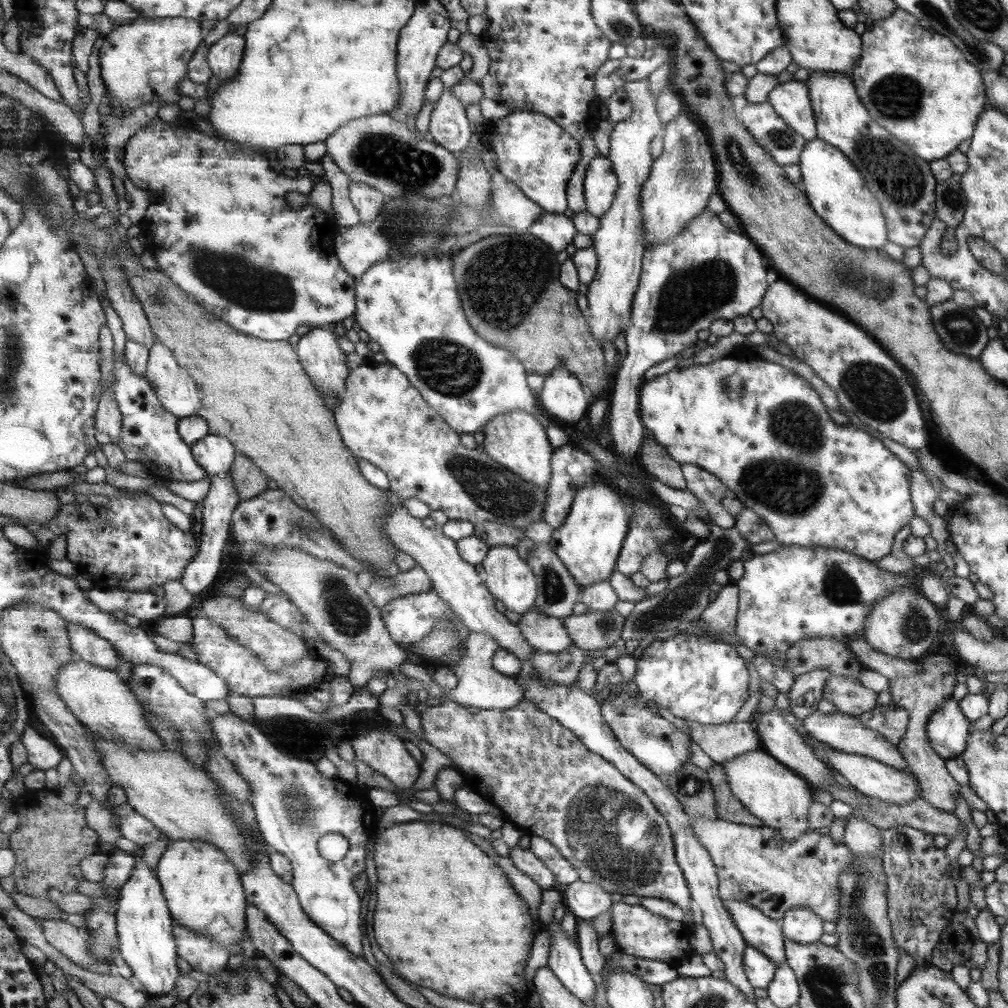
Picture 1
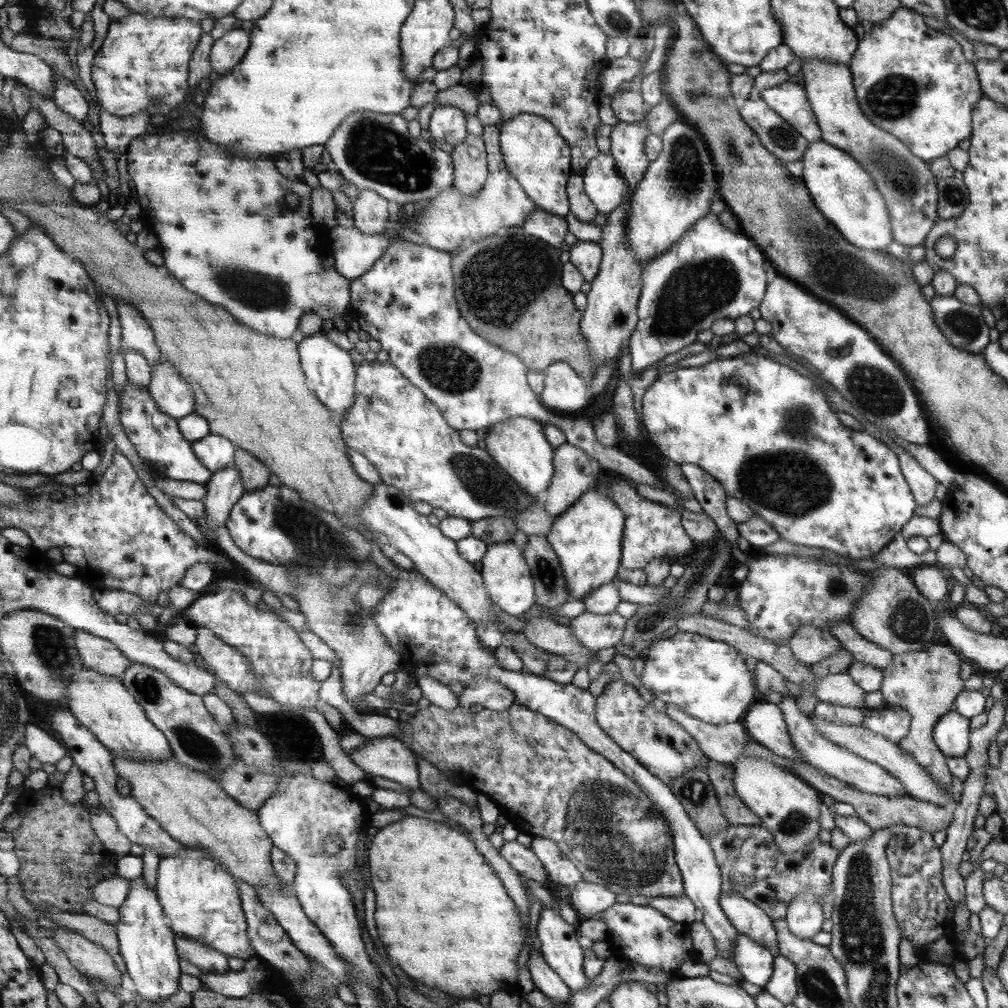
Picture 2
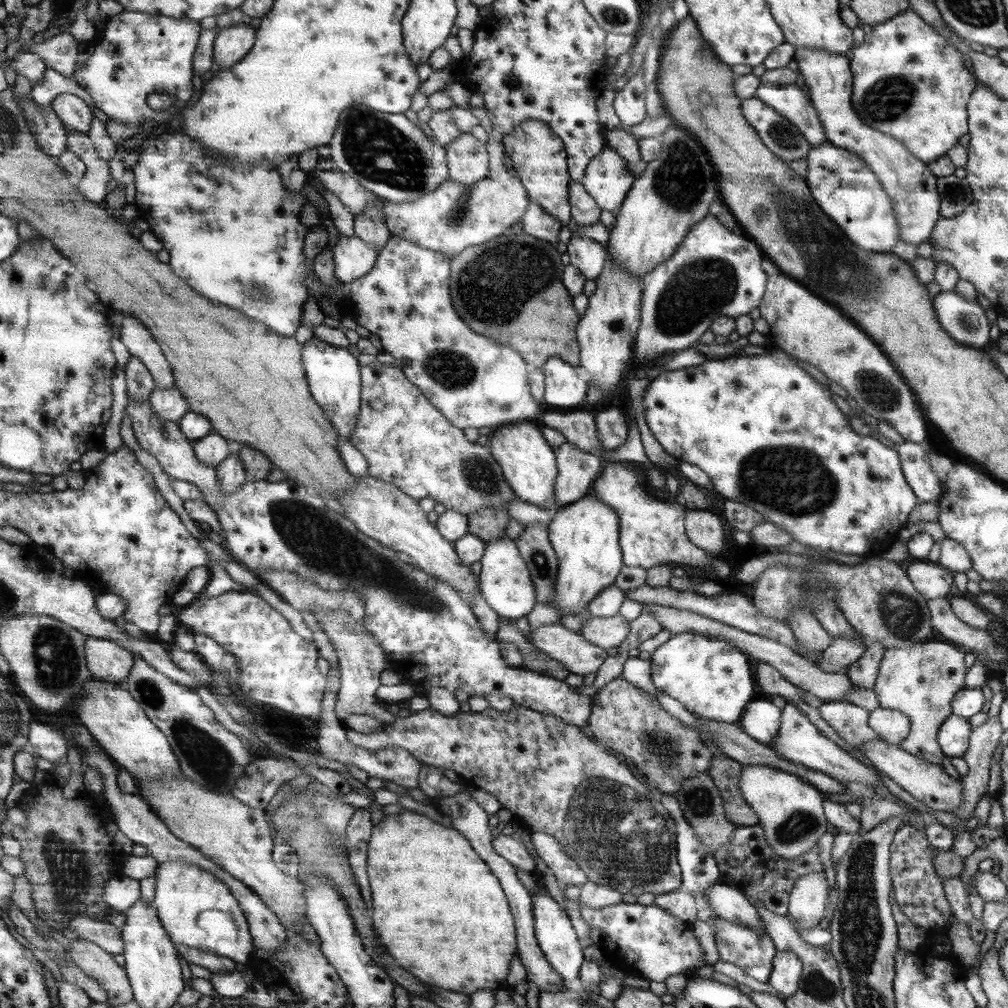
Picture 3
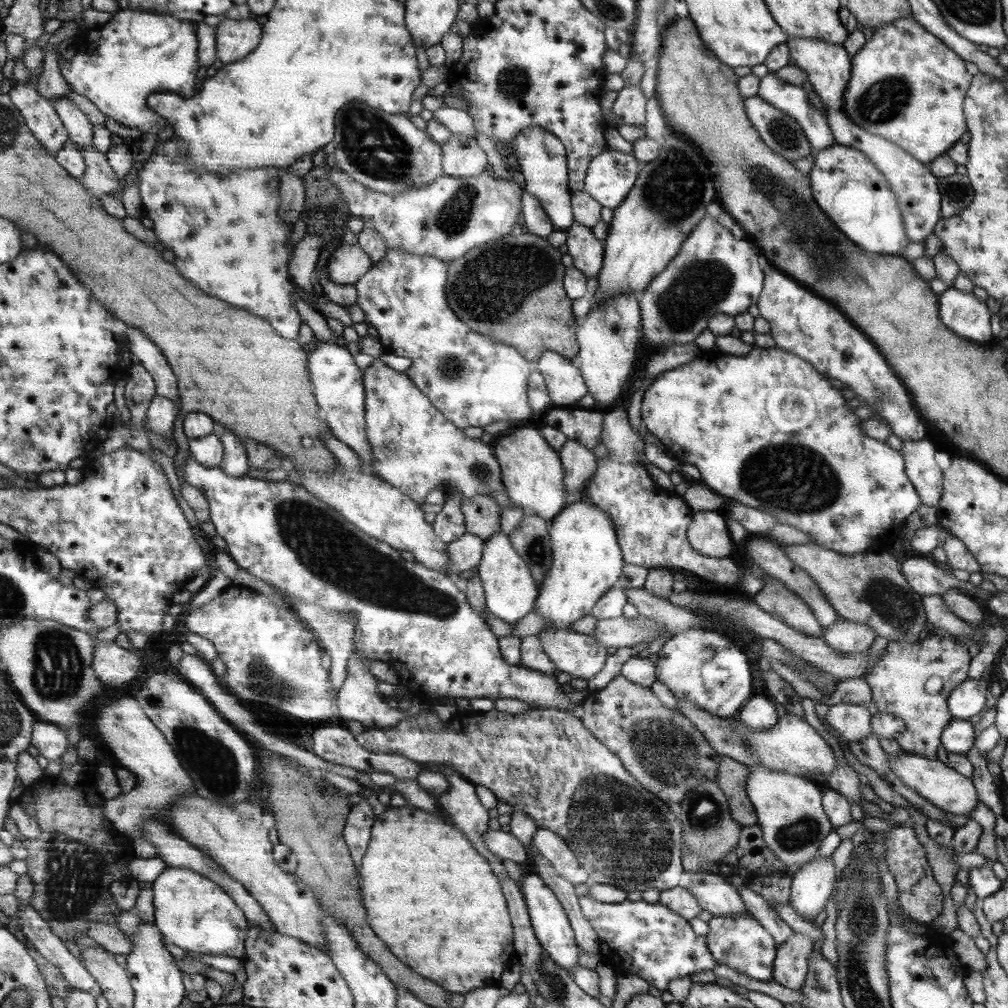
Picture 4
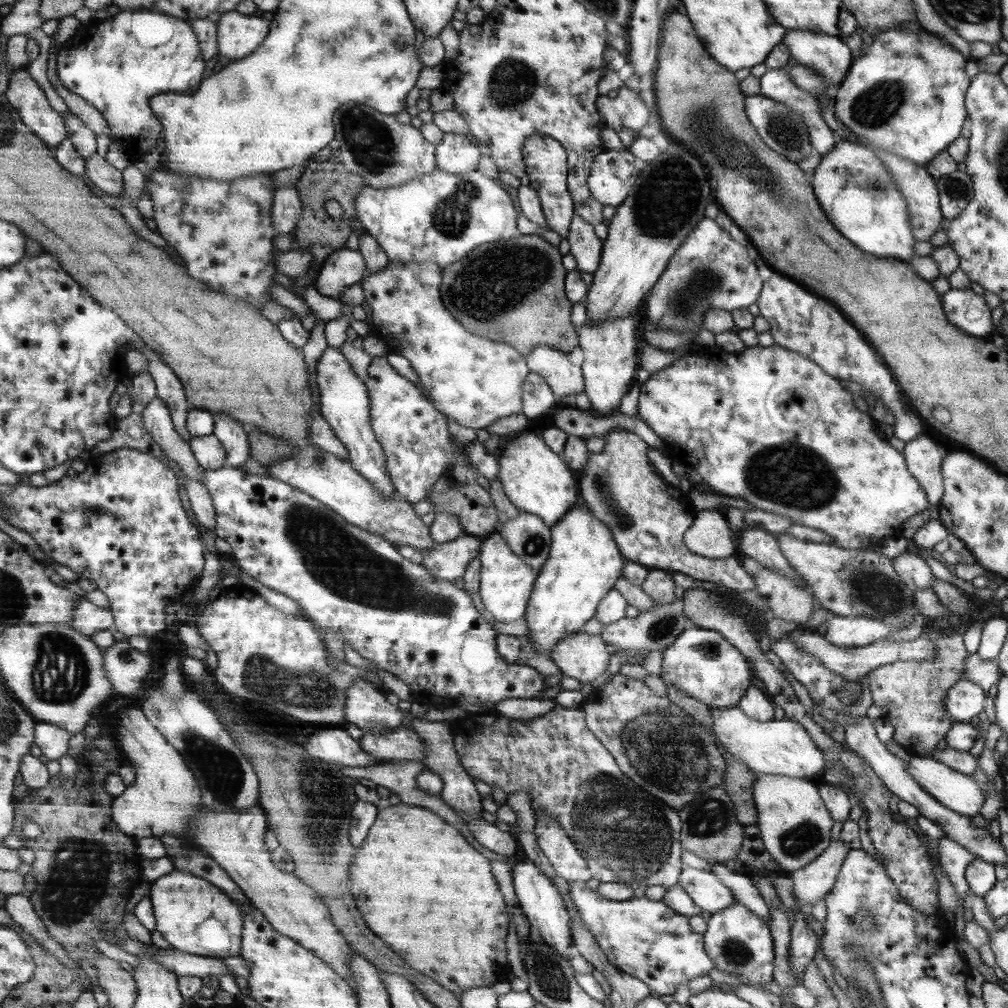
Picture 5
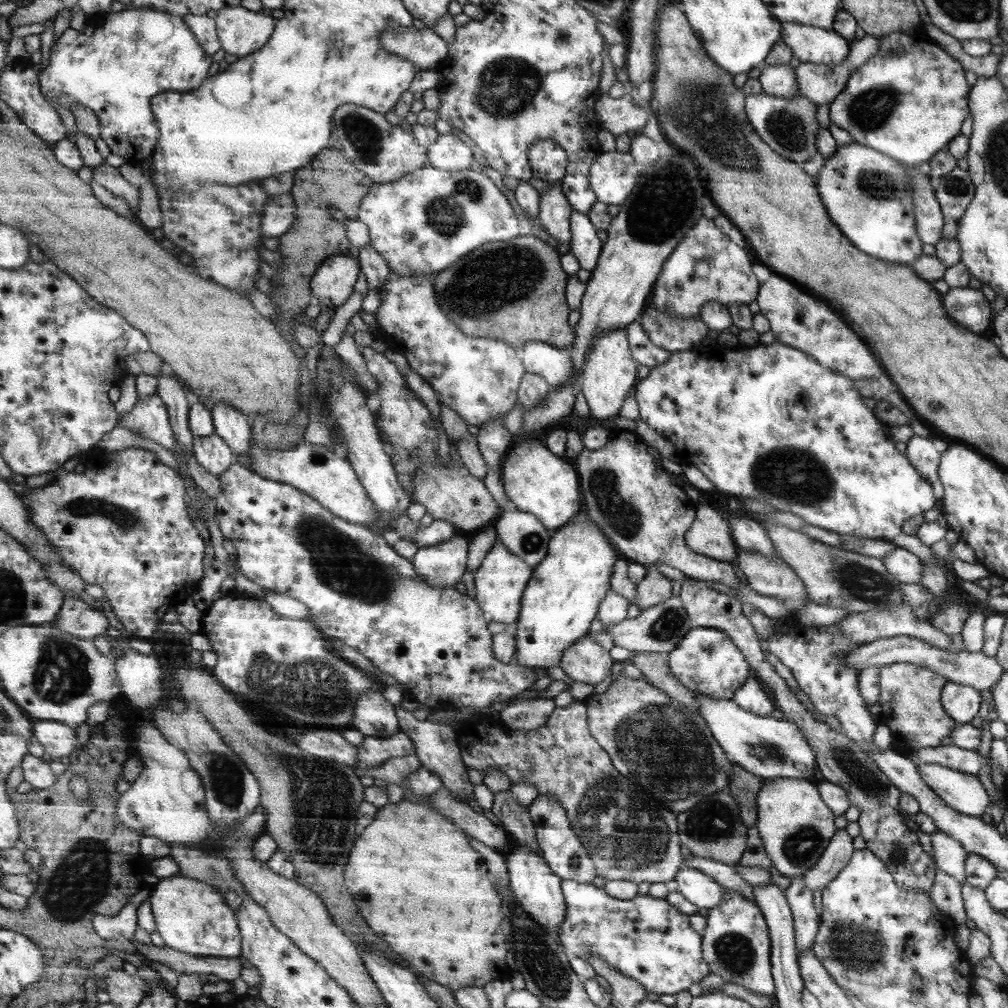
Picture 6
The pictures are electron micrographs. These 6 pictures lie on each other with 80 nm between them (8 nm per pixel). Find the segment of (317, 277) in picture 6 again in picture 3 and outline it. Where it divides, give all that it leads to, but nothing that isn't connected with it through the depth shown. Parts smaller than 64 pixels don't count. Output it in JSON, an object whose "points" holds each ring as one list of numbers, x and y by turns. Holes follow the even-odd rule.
{"points":[[338,234,340,239,332,248,335,280,340,283,362,278,374,266,378,253,354,234,351,237]]}

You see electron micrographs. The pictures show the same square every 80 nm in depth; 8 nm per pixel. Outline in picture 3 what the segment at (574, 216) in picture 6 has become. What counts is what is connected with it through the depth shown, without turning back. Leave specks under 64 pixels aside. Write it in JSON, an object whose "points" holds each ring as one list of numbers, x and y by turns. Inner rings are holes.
{"points":[[571,232,566,253,573,265,586,279,596,279,606,261,606,249,581,233]]}

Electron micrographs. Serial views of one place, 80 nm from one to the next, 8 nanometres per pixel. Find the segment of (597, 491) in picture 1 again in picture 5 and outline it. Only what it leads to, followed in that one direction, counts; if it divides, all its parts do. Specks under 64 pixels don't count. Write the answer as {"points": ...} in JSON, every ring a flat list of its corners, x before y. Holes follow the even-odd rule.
{"points":[[584,506,572,508,558,523,550,527,548,557,537,572,530,590,530,598,526,602,524,618,527,635,522,638,522,642,531,642,531,648,538,655,550,656,554,644,558,644,568,634,578,633,581,626,594,617,598,602,614,588,624,563,622,553,618,551,618,545,615,544,609,528,591,516]]}

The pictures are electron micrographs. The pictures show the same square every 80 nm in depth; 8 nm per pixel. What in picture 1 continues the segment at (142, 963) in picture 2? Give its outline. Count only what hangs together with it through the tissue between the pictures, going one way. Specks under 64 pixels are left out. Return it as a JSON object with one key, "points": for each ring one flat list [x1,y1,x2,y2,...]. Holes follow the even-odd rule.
{"points":[[138,846,132,854,136,860,133,877,120,895,116,919,118,924,119,950,133,973,132,978,142,984,152,997,169,995,174,991,182,970,178,965,178,944,174,933,175,921,171,914,163,886,148,862,143,859,143,848]]}

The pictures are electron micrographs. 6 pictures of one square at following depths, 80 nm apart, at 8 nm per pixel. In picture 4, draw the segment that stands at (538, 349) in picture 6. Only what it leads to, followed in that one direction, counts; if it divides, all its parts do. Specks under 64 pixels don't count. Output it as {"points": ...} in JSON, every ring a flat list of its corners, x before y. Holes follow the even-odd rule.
{"points":[[545,351,533,364,533,370,543,378,551,407,573,407,573,402,589,393,571,362,556,352]]}

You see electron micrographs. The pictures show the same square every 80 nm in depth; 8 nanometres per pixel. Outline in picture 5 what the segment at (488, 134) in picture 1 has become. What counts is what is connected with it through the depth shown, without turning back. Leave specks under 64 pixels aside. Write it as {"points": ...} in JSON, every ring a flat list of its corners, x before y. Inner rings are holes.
{"points":[[531,135,523,143,522,156,526,176,529,179,527,186,537,193,545,225,561,238,566,238,569,233,570,220,575,215,575,204,566,187,566,176,569,174,569,169,566,167,566,149,559,144,559,141,553,140,549,136]]}

